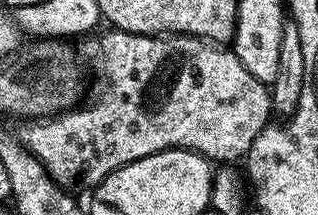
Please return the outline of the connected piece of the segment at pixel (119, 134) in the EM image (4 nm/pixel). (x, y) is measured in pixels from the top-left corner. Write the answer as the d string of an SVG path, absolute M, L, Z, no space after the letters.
M107 28L95 46L95 78L103 82L95 98L50 118L32 121L21 141L64 188L94 188L105 176L130 162L162 150L191 150L215 164L235 164L246 159L251 139L272 121L273 107L268 83L257 80L241 64L234 49L192 34L130 34Z

